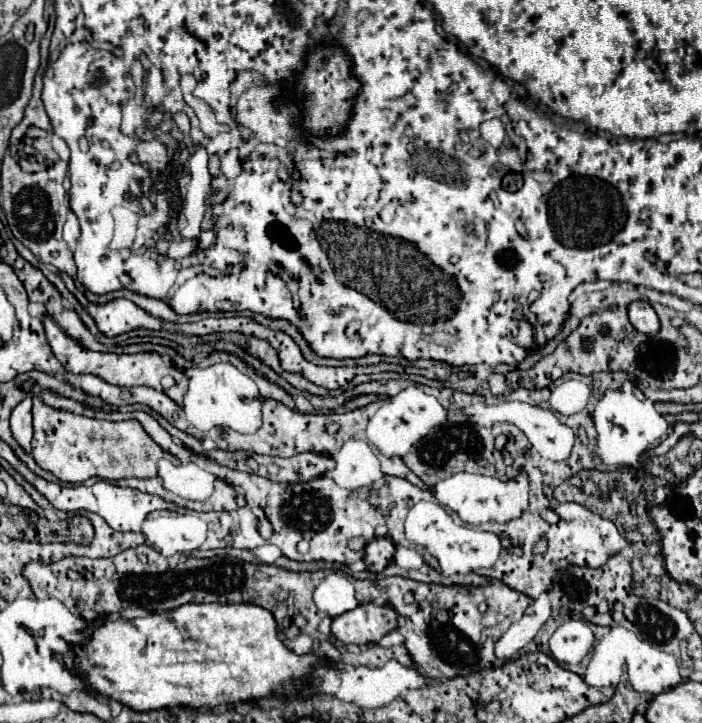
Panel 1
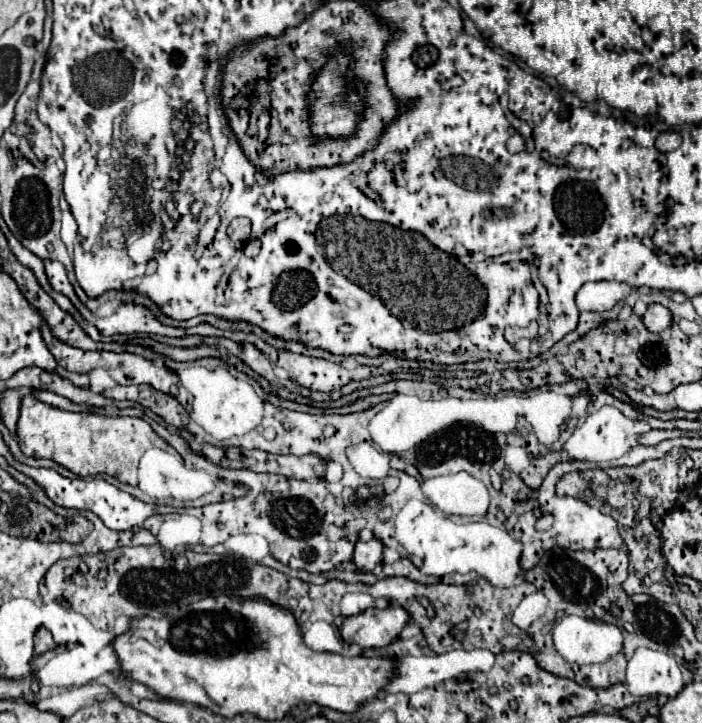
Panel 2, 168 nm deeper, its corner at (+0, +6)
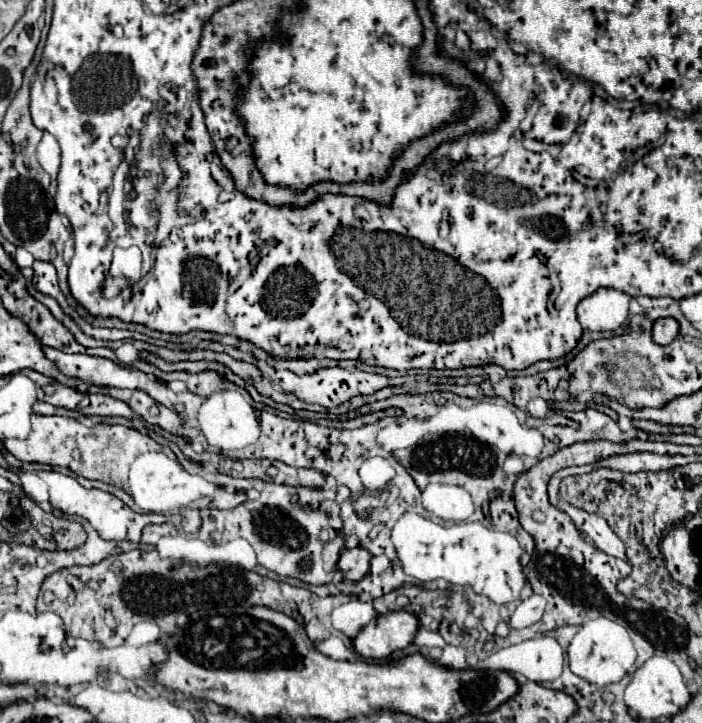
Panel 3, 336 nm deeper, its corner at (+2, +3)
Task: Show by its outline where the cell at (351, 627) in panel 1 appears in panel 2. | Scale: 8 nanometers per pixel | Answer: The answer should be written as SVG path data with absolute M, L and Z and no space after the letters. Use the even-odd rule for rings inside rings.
M388 606L384 610L368 608L358 616L346 618L340 634L346 642L354 642L360 648L382 648L396 640L408 622L410 614L400 606Z

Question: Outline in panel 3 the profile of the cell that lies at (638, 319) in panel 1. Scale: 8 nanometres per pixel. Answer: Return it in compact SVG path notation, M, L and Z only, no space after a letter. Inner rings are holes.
M664 317L664 319L658 319L652 327L652 339L658 343L658 345L668 345L672 343L674 339L678 337L678 321L672 319L672 317Z

